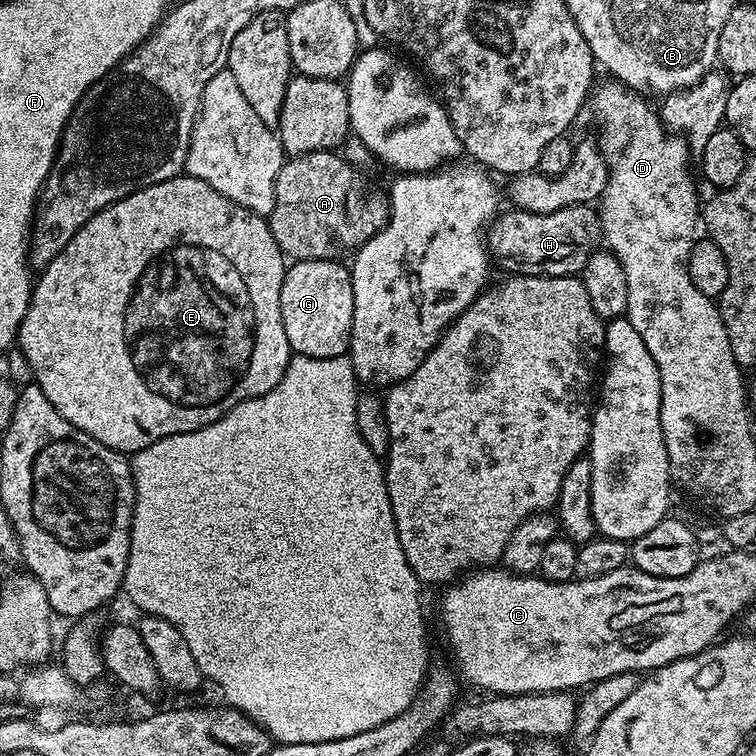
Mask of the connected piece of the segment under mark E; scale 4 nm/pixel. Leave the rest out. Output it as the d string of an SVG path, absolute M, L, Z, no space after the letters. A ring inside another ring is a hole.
M181 174L170 178L166 182L158 182L154 186L146 186L142 190L138 190L134 194L130 194L126 198L122 198L118 202L106 206L102 210L98 210L98 214L94 214L94 218L90 218L90 222L86 222L86 226L82 226L78 230L78 234L74 234L74 238L70 238L68 245L35 277L32 286L32 297L28 303L26 314L20 323L18 349L20 348L25 362L28 363L29 370L32 371L31 379L42 390L42 394L46 394L46 398L50 398L50 406L54 406L54 410L58 410L58 414L62 414L62 418L66 418L66 422L78 426L78 430L90 434L90 438L102 442L102 446L113 448L116 452L135 454L141 452L146 446L150 446L167 436L186 434L190 430L198 430L202 426L206 426L210 422L222 418L234 406L238 406L250 398L258 398L280 385L288 369L288 364L292 361L294 355L290 342L286 338L286 330L282 326L282 306L280 305L280 299L282 298L282 278L284 277L285 267L286 257L278 246L278 242L274 242L274 234L270 230L265 217L254 214L250 210L246 210L242 206L230 202L230 198L218 194L218 190L214 190L214 186L210 186L193 176Z

